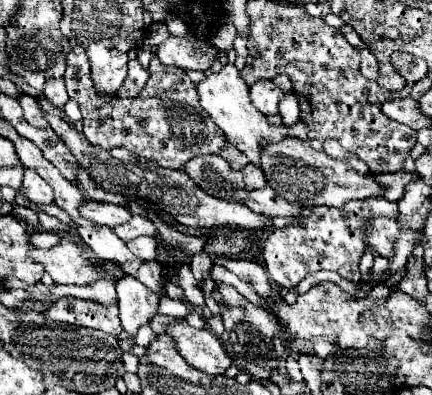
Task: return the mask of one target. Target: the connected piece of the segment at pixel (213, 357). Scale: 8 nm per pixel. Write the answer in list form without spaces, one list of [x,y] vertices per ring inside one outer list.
[[[181,319],[167,327],[167,335],[173,337],[179,353],[191,367],[209,375],[225,375],[225,351],[215,333],[197,331]]]

